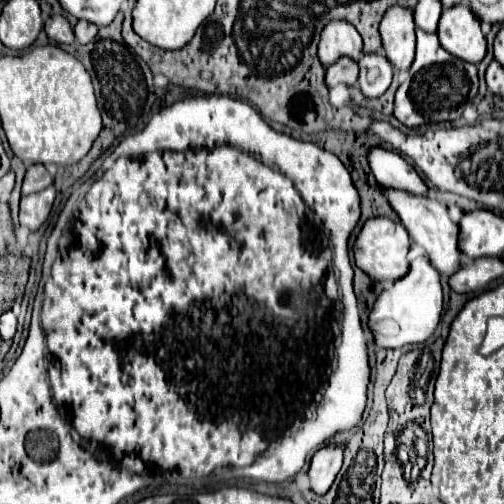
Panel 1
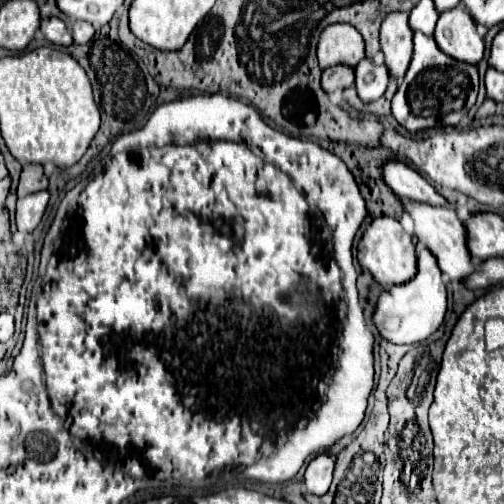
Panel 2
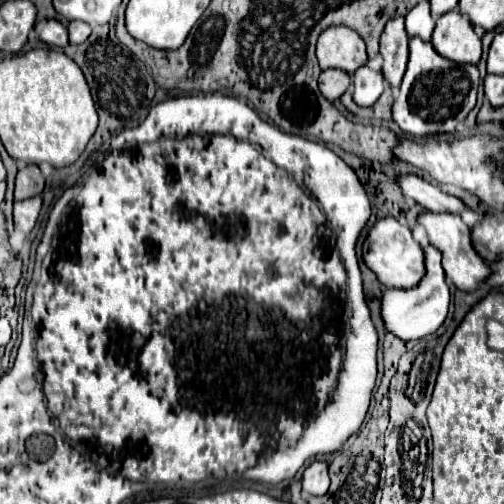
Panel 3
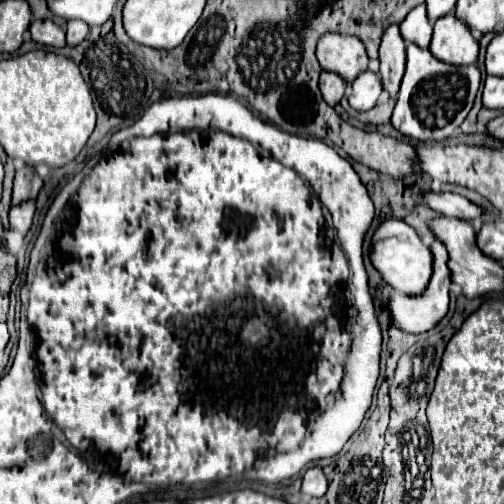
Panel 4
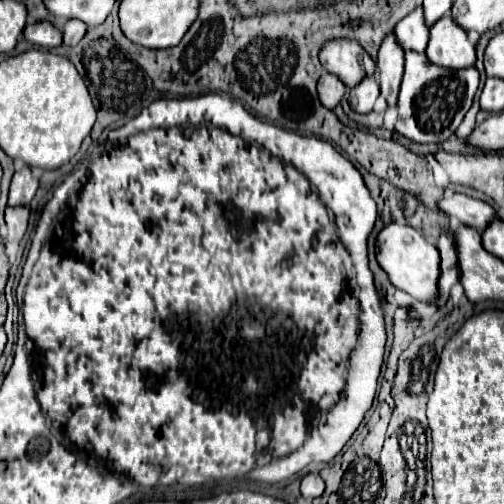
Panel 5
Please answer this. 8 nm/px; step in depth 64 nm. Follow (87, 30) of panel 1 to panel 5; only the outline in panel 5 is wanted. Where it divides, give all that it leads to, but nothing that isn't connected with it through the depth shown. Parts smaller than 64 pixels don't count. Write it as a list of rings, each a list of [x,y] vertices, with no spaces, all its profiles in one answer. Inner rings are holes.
[[[68,20],[64,24],[64,44],[66,46],[76,46],[86,32],[86,24],[82,20]]]

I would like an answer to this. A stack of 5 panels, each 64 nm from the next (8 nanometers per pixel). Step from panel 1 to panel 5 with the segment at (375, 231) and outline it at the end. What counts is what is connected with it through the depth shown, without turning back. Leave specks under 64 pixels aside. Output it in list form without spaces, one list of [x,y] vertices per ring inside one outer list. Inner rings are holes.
[[[388,224],[380,234],[378,234],[378,250],[376,258],[380,266],[388,272],[390,282],[408,292],[414,300],[432,304],[436,302],[438,296],[438,278],[440,278],[440,252],[434,244],[430,244],[422,232],[408,224]]]

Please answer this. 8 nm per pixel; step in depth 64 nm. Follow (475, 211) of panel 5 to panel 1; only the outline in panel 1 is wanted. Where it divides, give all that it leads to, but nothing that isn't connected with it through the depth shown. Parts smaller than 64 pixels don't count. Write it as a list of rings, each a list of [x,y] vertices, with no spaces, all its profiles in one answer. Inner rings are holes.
[[[372,148],[368,160],[378,184],[382,184],[384,188],[396,188],[420,196],[428,194],[426,182],[418,176],[414,166],[408,164],[402,156],[382,148]]]

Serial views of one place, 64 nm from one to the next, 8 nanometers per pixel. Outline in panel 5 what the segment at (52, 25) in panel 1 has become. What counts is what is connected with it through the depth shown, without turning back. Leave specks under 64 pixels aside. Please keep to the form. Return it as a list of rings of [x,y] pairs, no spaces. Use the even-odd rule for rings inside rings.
[[[42,20],[42,22],[34,22],[34,24],[28,24],[24,28],[24,38],[36,46],[42,46],[42,48],[54,48],[54,46],[60,46],[62,40],[60,40],[60,30],[56,30],[48,20]]]

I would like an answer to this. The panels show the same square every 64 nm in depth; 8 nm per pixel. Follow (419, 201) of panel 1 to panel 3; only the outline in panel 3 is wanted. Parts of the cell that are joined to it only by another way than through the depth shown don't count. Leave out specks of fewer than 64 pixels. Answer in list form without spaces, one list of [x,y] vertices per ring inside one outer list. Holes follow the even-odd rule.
[[[426,212],[418,218],[418,222],[426,228],[426,234],[430,242],[442,252],[442,266],[446,272],[446,278],[462,292],[472,292],[478,290],[490,276],[492,276],[492,266],[482,260],[482,256],[472,248],[472,230],[462,222],[460,216],[456,214],[434,214]]]

